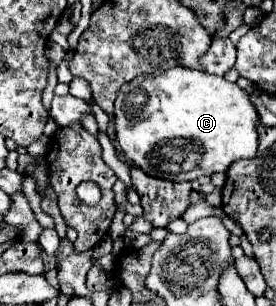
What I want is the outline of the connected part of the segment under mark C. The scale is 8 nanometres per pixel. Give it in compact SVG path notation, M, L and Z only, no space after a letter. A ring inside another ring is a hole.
M174 67L158 75L140 75L124 83L114 99L116 141L124 157L144 173L166 181L192 181L202 175L224 173L232 161L250 159L258 149L258 115L248 93L224 77L190 67Z

